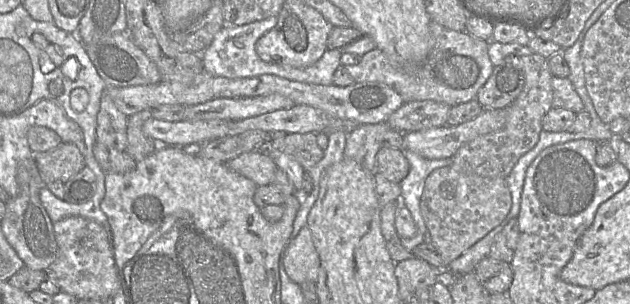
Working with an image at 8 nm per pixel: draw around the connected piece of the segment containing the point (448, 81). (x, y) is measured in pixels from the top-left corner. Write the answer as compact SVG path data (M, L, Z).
M431 21L434 48L421 63L390 60L380 49L364 54L356 65L344 66L355 82L379 82L395 90L404 102L433 100L455 106L476 100L479 89L487 82L494 66L488 55L488 41L466 31L454 31Z

